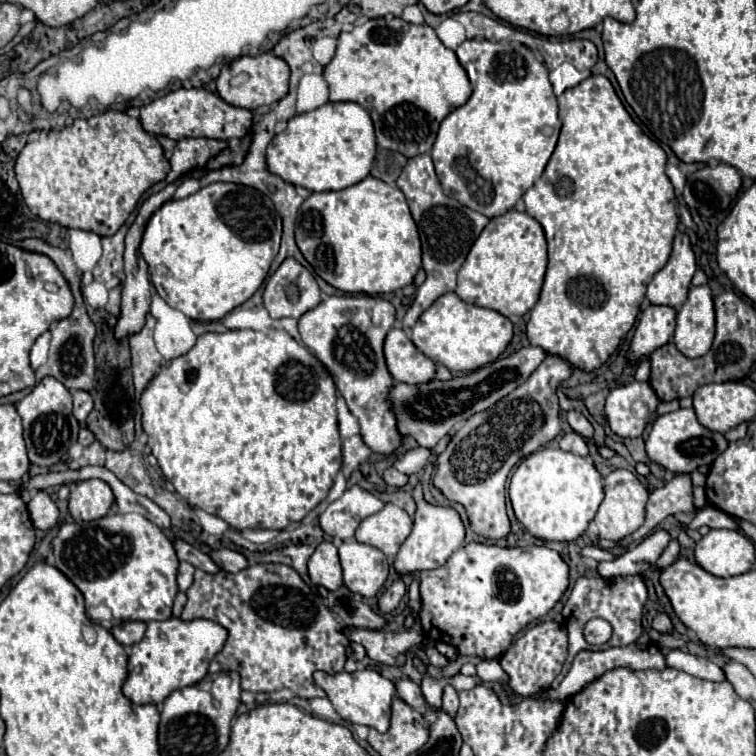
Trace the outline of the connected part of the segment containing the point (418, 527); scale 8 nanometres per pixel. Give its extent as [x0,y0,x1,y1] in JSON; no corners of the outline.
[393,482,465,574]

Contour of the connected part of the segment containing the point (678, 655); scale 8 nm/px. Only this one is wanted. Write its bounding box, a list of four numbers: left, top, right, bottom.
[665,650,725,682]

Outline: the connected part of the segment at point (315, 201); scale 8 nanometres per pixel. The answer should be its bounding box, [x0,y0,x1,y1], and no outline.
[295,176,421,294]

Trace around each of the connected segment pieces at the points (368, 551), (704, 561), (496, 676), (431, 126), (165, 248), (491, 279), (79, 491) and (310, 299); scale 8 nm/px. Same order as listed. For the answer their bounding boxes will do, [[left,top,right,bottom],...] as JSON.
[[339,540,389,598],[695,530,755,578],[477,660,505,682],[325,16,471,158],[139,182,281,322],[457,210,547,316],[69,480,113,520],[261,258,321,341]]

